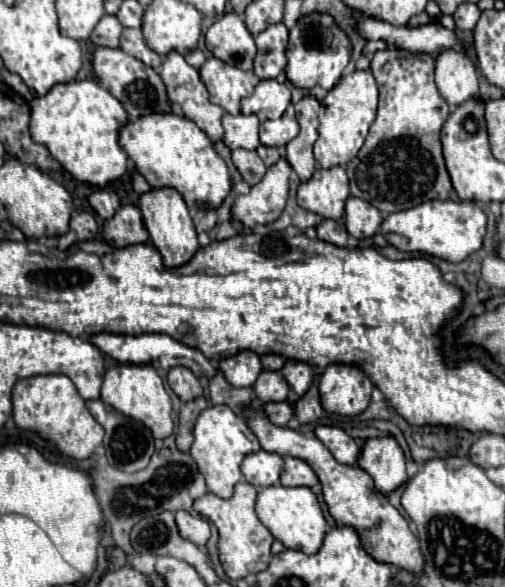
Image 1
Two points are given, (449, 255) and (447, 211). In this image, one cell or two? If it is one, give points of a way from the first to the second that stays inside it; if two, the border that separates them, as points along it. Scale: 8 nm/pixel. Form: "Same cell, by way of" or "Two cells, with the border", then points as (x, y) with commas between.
Same cell, by way of (448, 232)

